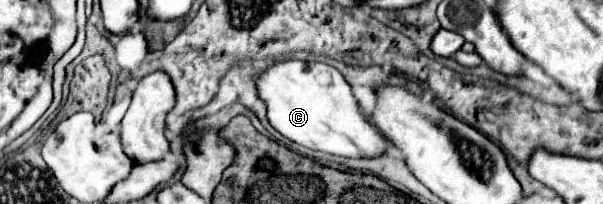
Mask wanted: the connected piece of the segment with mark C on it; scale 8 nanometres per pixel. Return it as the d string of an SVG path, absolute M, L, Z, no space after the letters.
M285 60L257 80L259 96L267 102L271 126L295 144L343 158L379 158L391 152L385 136L361 114L361 106L339 70L323 62Z

